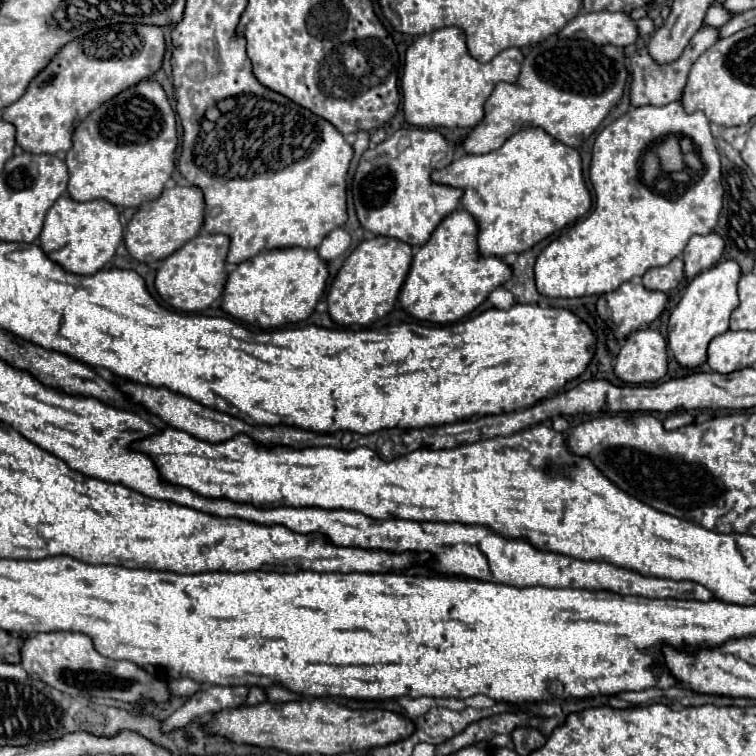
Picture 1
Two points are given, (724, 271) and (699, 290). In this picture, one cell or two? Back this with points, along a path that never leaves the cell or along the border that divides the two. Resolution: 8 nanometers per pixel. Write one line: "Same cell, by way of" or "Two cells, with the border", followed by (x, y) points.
Same cell, by way of (711, 277)

